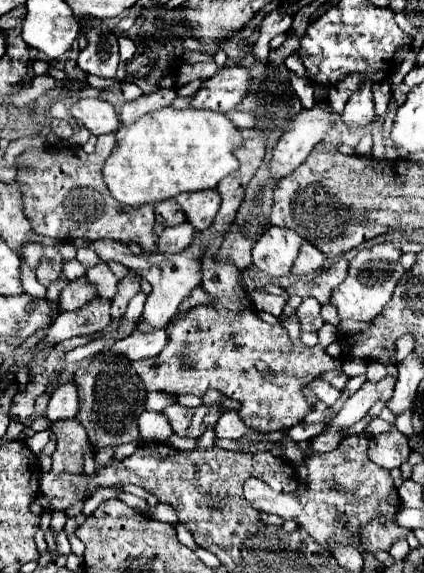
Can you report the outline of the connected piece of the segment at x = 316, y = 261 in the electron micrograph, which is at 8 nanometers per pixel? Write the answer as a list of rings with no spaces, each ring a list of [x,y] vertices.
[[[302,243],[302,251],[300,251],[300,259],[294,263],[292,267],[292,275],[312,275],[314,271],[318,271],[324,265],[324,255],[322,251],[318,251],[314,245]]]

